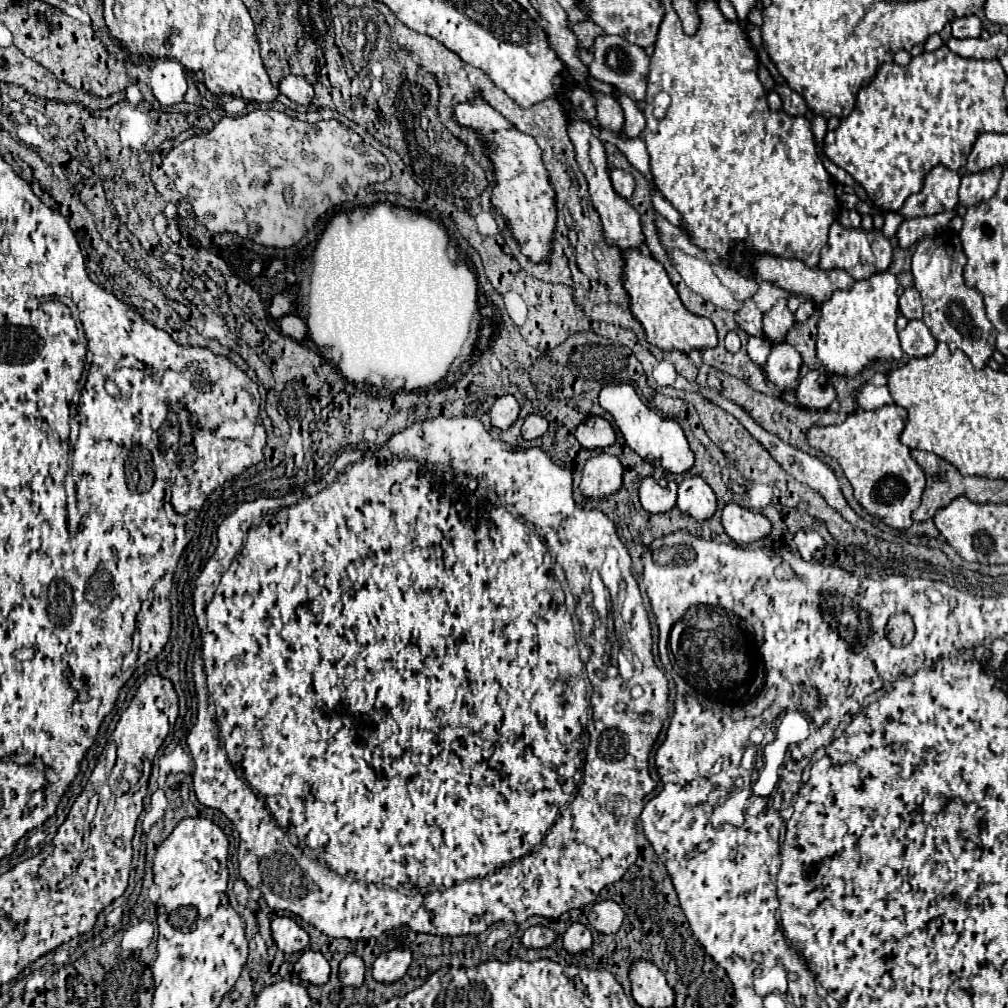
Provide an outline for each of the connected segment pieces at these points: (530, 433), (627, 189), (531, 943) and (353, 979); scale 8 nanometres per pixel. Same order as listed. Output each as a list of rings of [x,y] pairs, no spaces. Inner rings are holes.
[[[538,414],[526,416],[526,420],[524,420],[524,424],[522,424],[522,436],[524,436],[526,440],[540,438],[546,430],[548,430],[548,422],[546,422],[544,416],[538,416]]]
[[[612,170],[610,172],[610,178],[612,178],[612,186],[614,190],[622,196],[622,198],[630,198],[632,192],[634,192],[634,178],[630,172],[626,170]]]
[[[532,926],[532,928],[528,928],[524,932],[522,944],[526,948],[546,948],[546,946],[550,946],[554,942],[554,938],[556,938],[554,930],[546,928],[546,926]]]
[[[348,954],[340,962],[340,974],[338,974],[338,978],[340,978],[340,982],[344,986],[360,986],[364,982],[364,972],[366,972],[366,968],[364,968],[362,958],[358,958],[354,954]]]

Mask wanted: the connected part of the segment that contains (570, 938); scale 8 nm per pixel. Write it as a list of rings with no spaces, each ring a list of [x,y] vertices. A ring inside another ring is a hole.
[[[580,922],[572,924],[572,926],[564,932],[564,948],[566,948],[568,952],[572,952],[572,954],[588,950],[590,944],[592,944],[592,934],[590,934],[590,930],[588,930],[584,924],[580,924]]]

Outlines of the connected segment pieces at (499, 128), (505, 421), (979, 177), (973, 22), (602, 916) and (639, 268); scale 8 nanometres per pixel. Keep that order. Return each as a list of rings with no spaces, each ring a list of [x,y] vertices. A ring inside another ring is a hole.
[[[482,98],[476,104],[456,104],[456,122],[472,126],[478,130],[482,140],[486,142],[486,154],[494,162],[496,188],[492,190],[494,208],[508,220],[508,226],[518,240],[522,252],[534,260],[542,262],[548,256],[550,240],[556,228],[556,206],[554,206],[554,190],[548,182],[548,172],[542,164],[542,152],[532,136],[518,132],[510,122],[494,112]]]
[[[502,396],[494,402],[494,406],[490,408],[490,418],[492,418],[492,426],[500,428],[500,430],[508,430],[512,426],[512,422],[518,418],[520,406],[516,402],[514,396]]]
[[[994,166],[992,170],[986,170],[980,174],[966,174],[960,182],[960,204],[974,206],[994,196],[998,188],[998,180],[1002,178],[1002,170],[1004,166]]]
[[[964,16],[952,22],[952,36],[954,38],[978,38],[982,30],[978,16]]]
[[[612,900],[596,902],[588,914],[590,926],[600,934],[616,934],[618,928],[622,926],[622,920],[624,920],[624,912]]]
[[[638,248],[622,250],[624,262],[624,290],[630,296],[630,312],[644,326],[648,344],[654,344],[662,350],[700,350],[716,344],[716,328],[708,318],[700,318],[684,308],[680,302],[664,266]]]

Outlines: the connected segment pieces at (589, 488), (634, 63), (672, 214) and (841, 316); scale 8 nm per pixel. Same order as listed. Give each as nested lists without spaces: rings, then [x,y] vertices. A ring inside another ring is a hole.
[[[606,452],[592,456],[586,460],[580,492],[588,498],[602,498],[606,494],[614,494],[622,486],[622,464],[616,456]]]
[[[598,36],[594,42],[594,60],[590,64],[590,74],[596,80],[602,80],[606,84],[612,84],[618,92],[626,94],[634,102],[642,102],[646,98],[646,80],[650,74],[650,58],[646,52],[628,40],[622,40],[620,36]]]
[[[652,190],[652,200],[654,200],[654,210],[660,214],[660,216],[664,216],[670,224],[674,224],[674,226],[682,226],[682,216],[678,216],[678,210],[670,204],[670,202],[666,202],[666,200],[662,200],[662,196],[658,196],[658,192],[654,192]]]
[[[876,272],[868,280],[858,280],[848,292],[834,292],[830,300],[826,300],[820,310],[820,322],[818,322],[818,338],[816,338],[816,356],[818,362],[828,370],[844,376],[858,374],[864,366],[868,366],[874,358],[886,358],[886,360],[900,360],[904,356],[900,342],[898,342],[898,330],[896,330],[896,318],[898,318],[898,278],[890,272]]]

